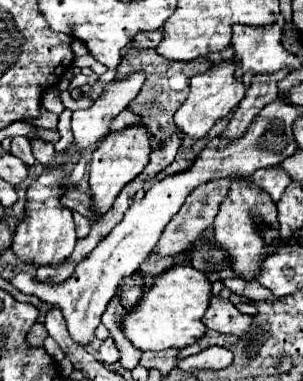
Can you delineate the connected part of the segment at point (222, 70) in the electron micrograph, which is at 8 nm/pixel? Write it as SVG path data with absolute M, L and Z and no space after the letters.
M233 61L219 63L213 69L209 69L209 73L201 73L201 75L191 77L189 87L191 87L189 97L175 111L175 125L183 135L187 135L191 139L203 139L211 131L215 121L227 117L239 105L239 101L245 97L243 83L233 77Z

